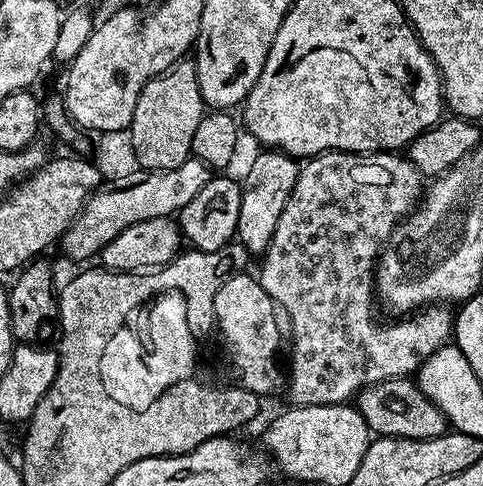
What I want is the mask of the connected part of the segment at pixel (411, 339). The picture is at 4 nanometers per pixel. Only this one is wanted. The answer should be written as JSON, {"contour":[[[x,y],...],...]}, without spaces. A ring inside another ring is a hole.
{"contour":[[[323,151],[321,155],[311,156],[301,166],[300,176],[286,201],[286,209],[282,209],[282,217],[278,217],[278,225],[274,225],[274,237],[267,250],[264,251],[260,262],[258,278],[262,289],[275,301],[281,312],[288,314],[288,323],[292,326],[292,360],[286,363],[286,391],[295,406],[306,405],[334,405],[348,403],[359,396],[365,387],[372,387],[376,383],[386,382],[388,379],[403,379],[412,377],[419,372],[420,366],[434,354],[439,347],[445,346],[454,335],[454,311],[448,305],[425,305],[409,314],[400,317],[397,323],[383,323],[376,316],[378,300],[374,294],[374,272],[376,264],[386,244],[397,234],[398,228],[413,211],[416,210],[422,198],[422,176],[419,169],[409,159],[400,153],[374,151],[361,153],[359,151]]]}

